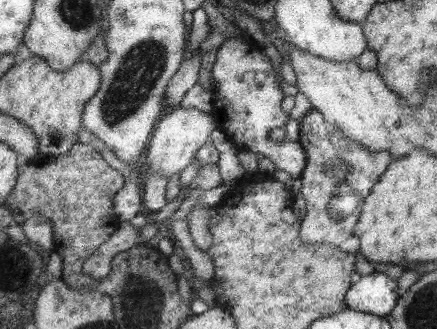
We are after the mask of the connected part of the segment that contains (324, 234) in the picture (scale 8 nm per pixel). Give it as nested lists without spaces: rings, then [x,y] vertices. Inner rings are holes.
[[[311,108],[299,123],[299,140],[298,143],[306,153],[306,168],[300,173],[299,181],[301,182],[301,195],[305,200],[305,211],[302,214],[302,229],[299,237],[303,243],[309,244],[329,244],[339,247],[345,239],[349,239],[353,233],[354,225],[362,213],[362,205],[367,197],[367,191],[371,185],[379,179],[379,175],[385,171],[387,165],[347,165],[343,159],[349,149],[355,149],[353,141],[346,137],[338,126],[333,126],[326,122],[316,109]]]

